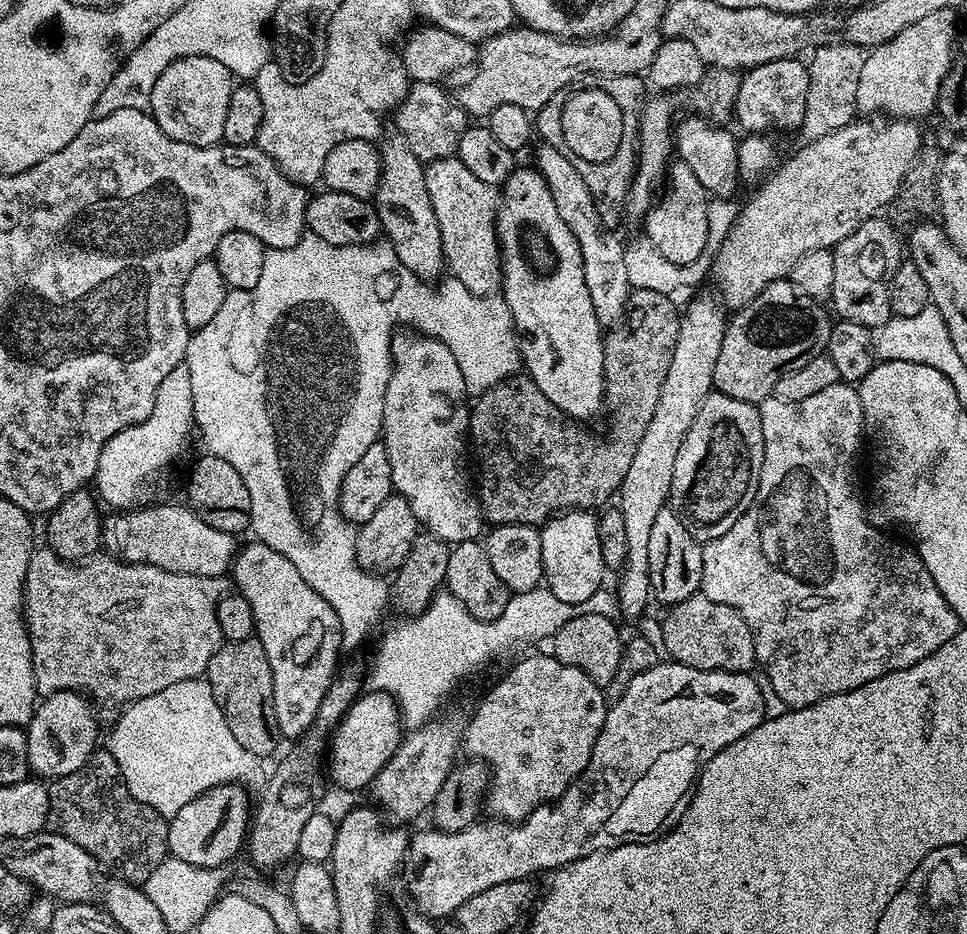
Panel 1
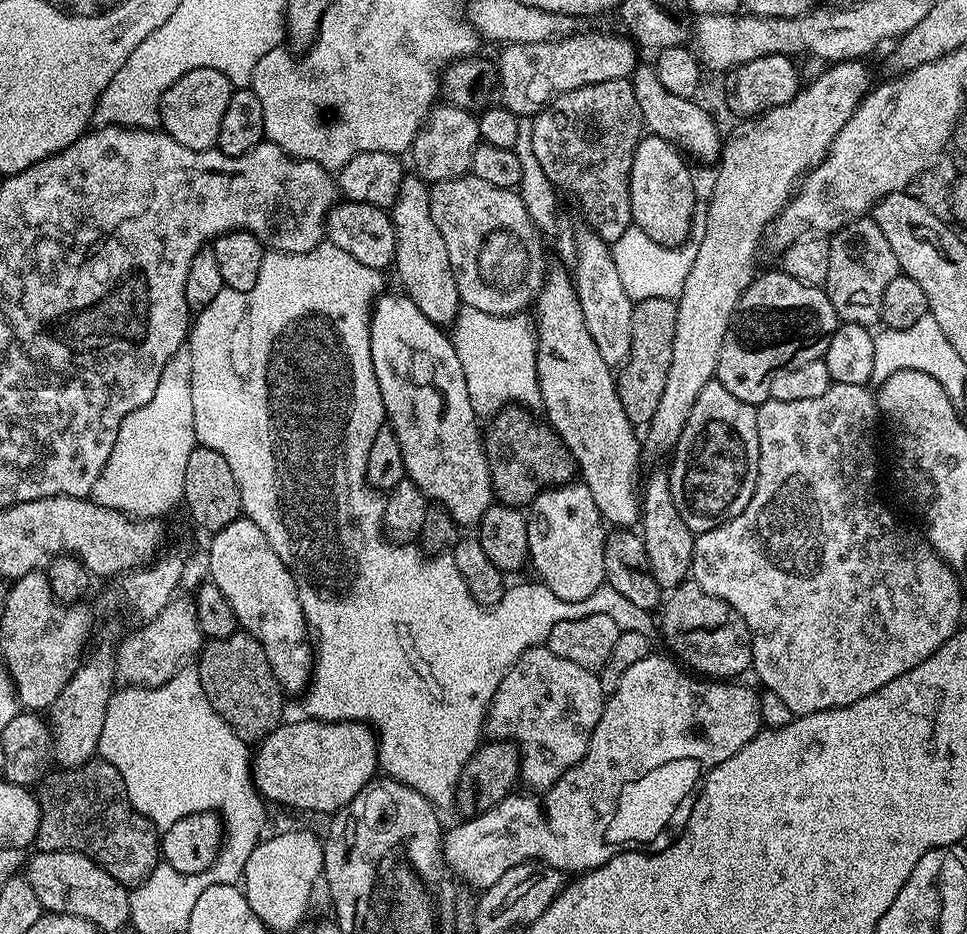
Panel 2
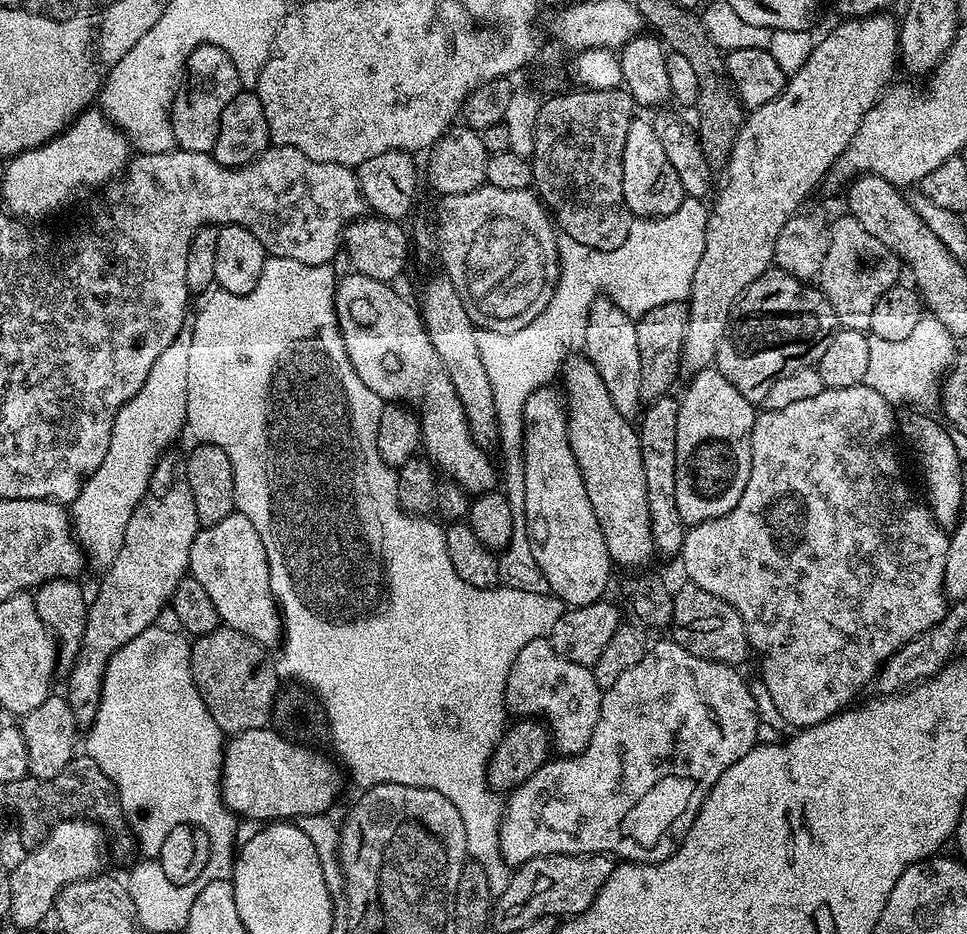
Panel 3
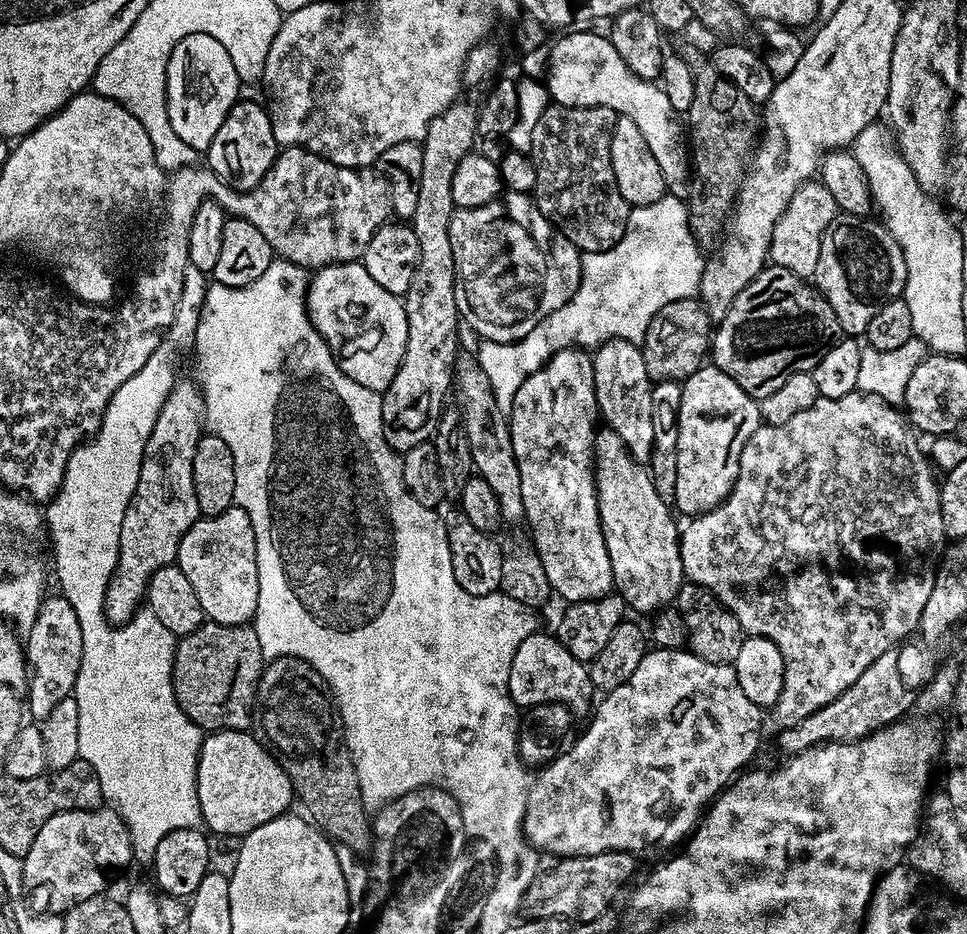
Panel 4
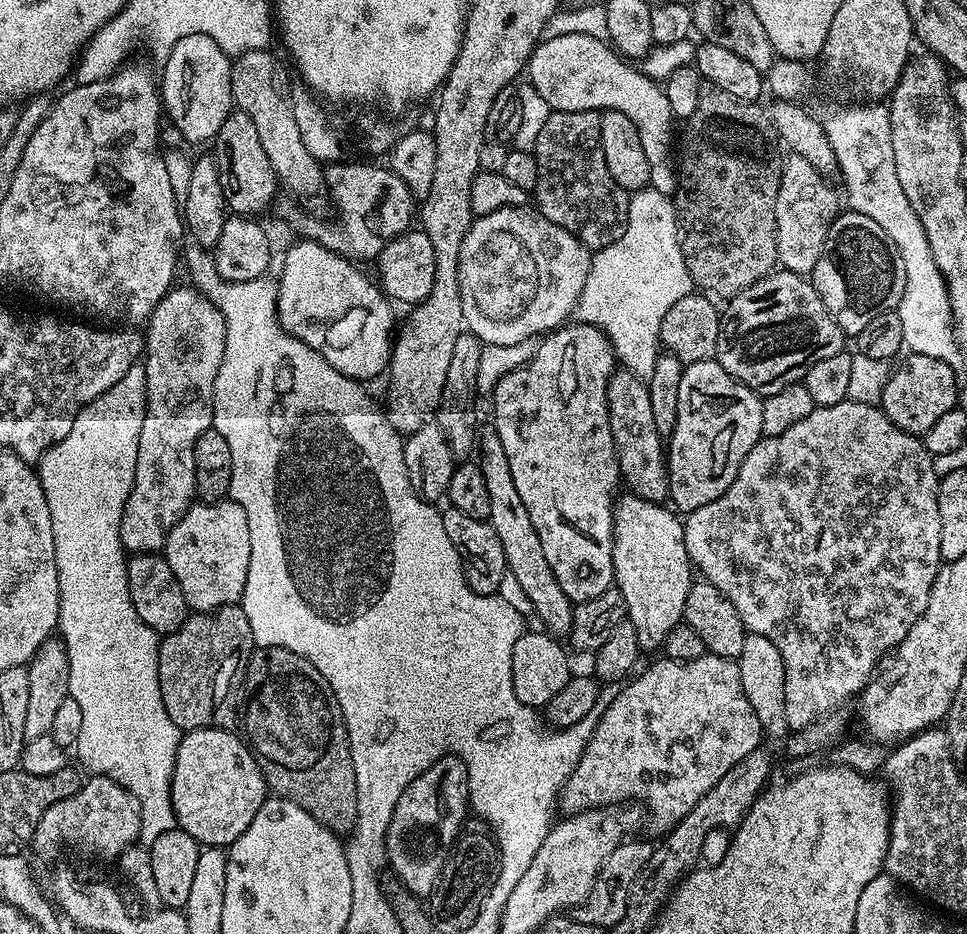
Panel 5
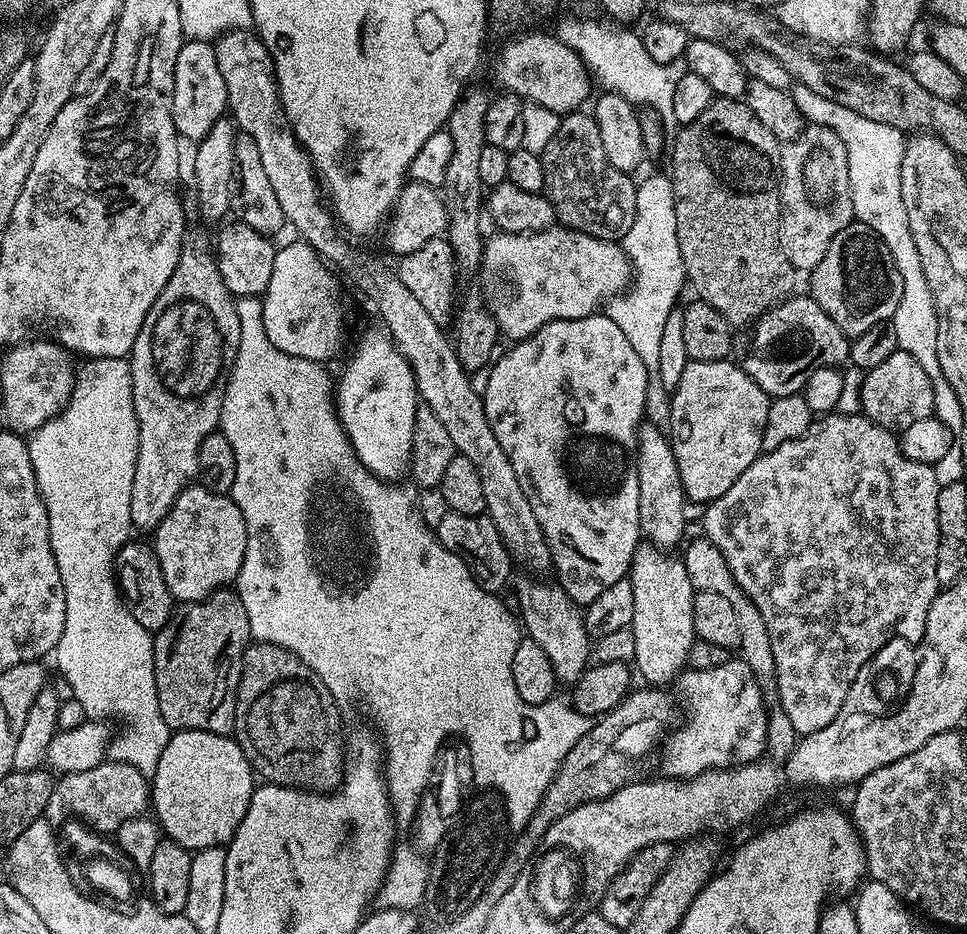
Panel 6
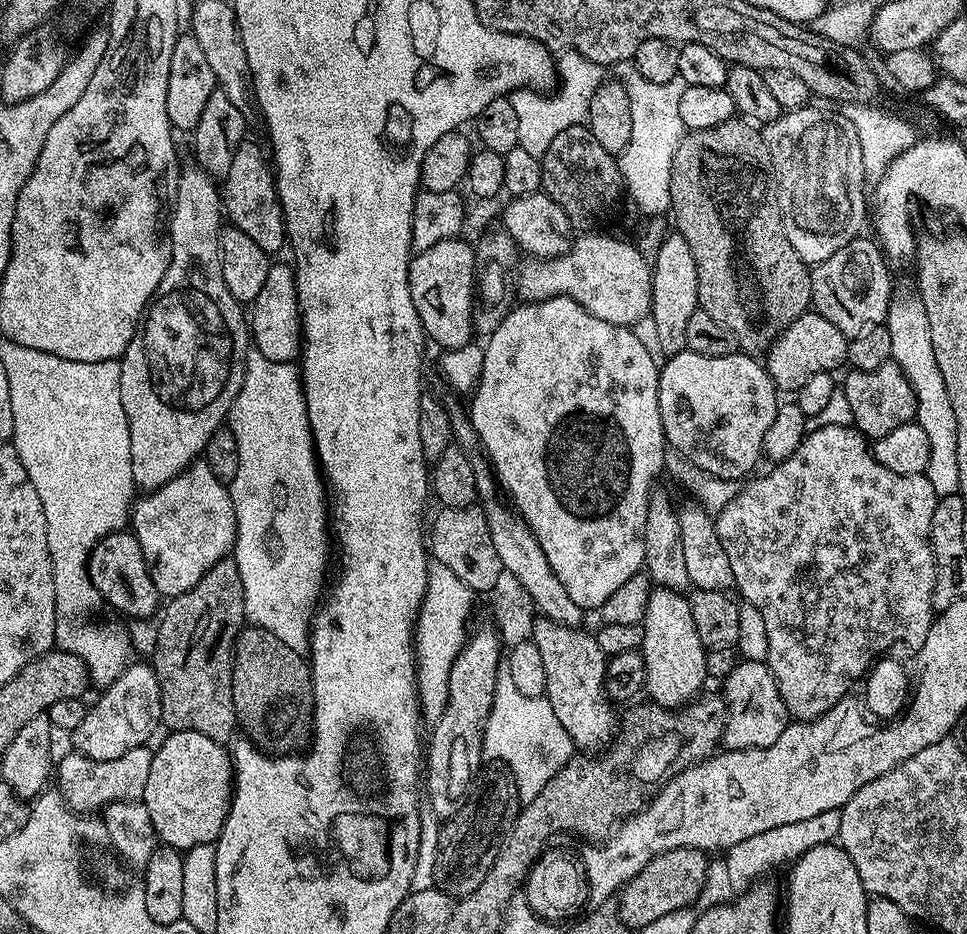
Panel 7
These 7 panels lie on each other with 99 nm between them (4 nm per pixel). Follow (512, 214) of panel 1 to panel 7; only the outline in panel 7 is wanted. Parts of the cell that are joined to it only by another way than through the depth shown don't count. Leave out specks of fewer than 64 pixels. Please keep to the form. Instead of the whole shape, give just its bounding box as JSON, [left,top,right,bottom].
[640,587,709,710]

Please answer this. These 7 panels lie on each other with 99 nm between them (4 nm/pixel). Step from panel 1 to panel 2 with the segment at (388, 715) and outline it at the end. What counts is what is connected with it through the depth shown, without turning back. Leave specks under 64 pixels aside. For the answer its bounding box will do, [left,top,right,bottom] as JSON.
[251,718,380,814]

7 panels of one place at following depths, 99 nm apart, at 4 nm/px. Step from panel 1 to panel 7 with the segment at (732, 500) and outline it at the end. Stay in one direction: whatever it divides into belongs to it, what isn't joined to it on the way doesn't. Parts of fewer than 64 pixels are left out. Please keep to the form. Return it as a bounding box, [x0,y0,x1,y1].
[658,350,778,481]

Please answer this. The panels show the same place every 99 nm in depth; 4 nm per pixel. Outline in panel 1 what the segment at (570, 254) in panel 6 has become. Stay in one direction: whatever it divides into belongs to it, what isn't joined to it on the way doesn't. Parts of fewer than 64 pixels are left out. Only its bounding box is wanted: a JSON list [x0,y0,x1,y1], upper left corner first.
[424,156,504,298]

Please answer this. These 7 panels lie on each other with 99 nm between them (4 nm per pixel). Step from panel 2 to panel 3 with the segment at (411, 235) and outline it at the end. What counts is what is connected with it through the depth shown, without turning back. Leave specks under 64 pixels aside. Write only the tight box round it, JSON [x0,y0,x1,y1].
[418,274,500,449]

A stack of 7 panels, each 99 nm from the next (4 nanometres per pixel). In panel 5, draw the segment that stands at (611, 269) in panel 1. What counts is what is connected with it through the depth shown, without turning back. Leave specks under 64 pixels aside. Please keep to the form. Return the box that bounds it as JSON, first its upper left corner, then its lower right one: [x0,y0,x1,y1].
[608,370,667,501]

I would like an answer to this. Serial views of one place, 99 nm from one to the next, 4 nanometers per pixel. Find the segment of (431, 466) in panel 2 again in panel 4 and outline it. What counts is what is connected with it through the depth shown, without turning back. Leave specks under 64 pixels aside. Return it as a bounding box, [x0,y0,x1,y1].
[306,263,408,393]

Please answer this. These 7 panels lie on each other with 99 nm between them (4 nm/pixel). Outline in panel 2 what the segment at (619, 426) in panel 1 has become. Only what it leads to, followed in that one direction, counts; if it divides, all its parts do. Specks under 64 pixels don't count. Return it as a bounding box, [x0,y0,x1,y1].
[483,298,676,509]

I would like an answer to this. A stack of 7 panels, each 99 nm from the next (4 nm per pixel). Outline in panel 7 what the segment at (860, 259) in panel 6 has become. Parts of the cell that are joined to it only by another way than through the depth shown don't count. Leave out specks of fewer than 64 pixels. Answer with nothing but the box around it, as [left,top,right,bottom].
[811,234,894,338]

